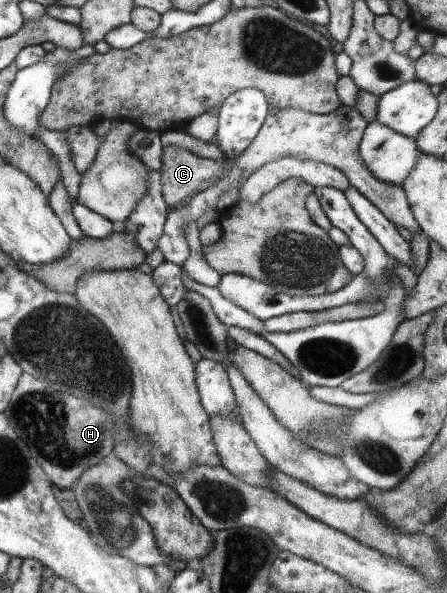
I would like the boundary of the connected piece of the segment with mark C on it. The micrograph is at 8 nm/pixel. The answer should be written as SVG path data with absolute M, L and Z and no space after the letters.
M173 144L162 147L161 196L167 207L175 207L187 196L198 194L218 172L226 168L227 160L197 158Z

